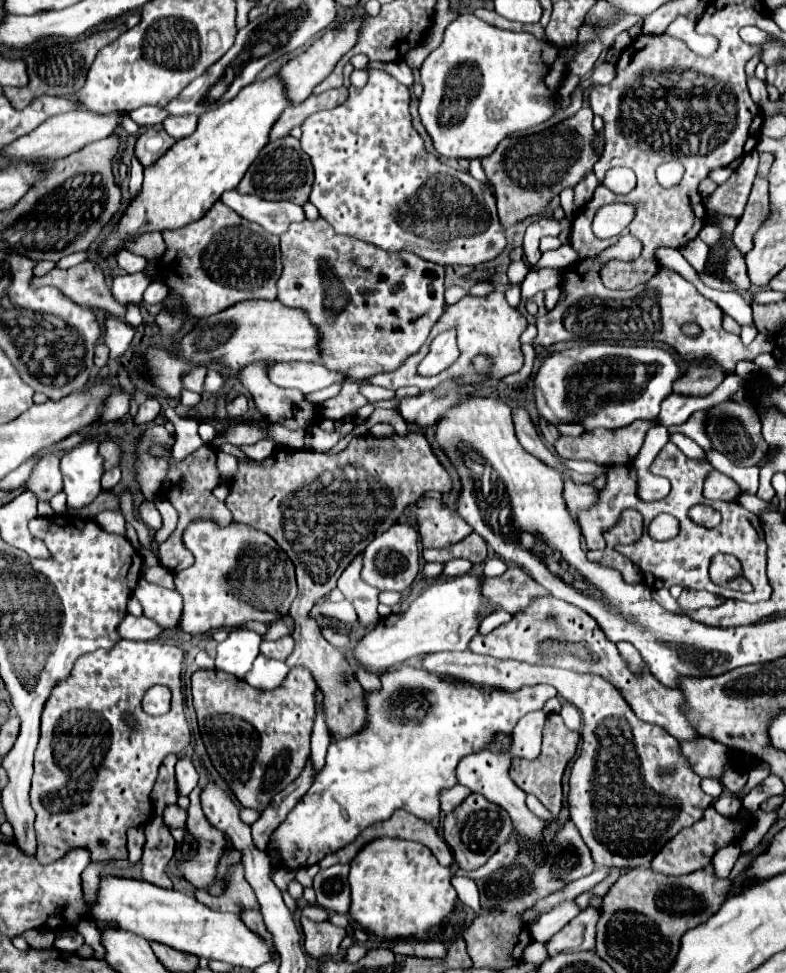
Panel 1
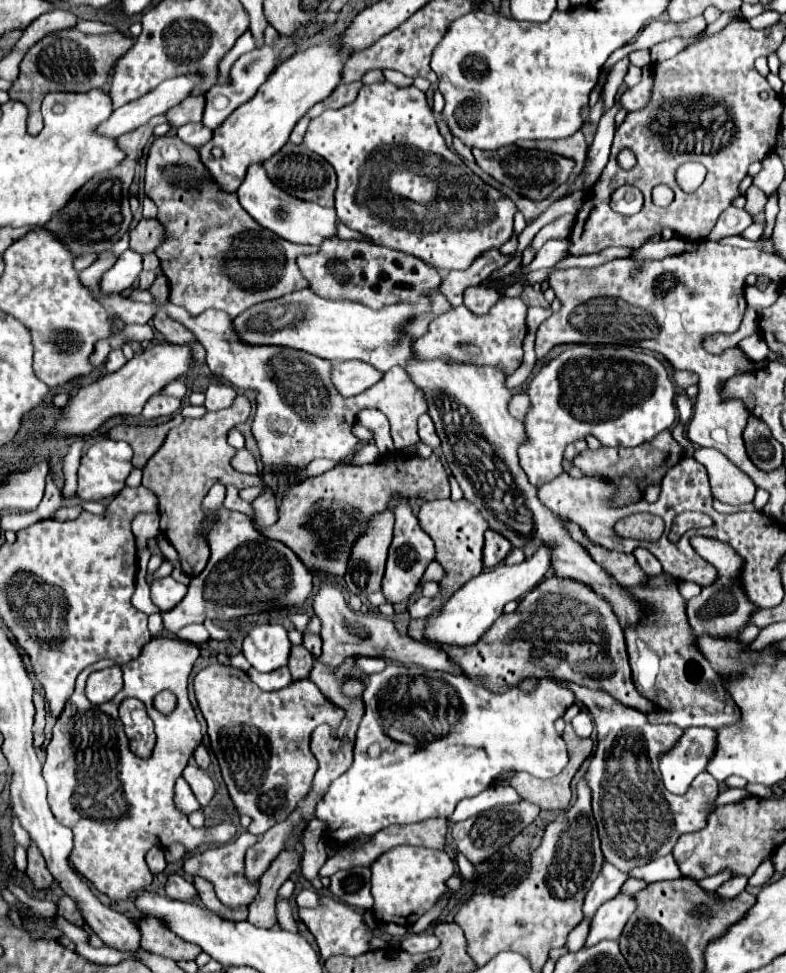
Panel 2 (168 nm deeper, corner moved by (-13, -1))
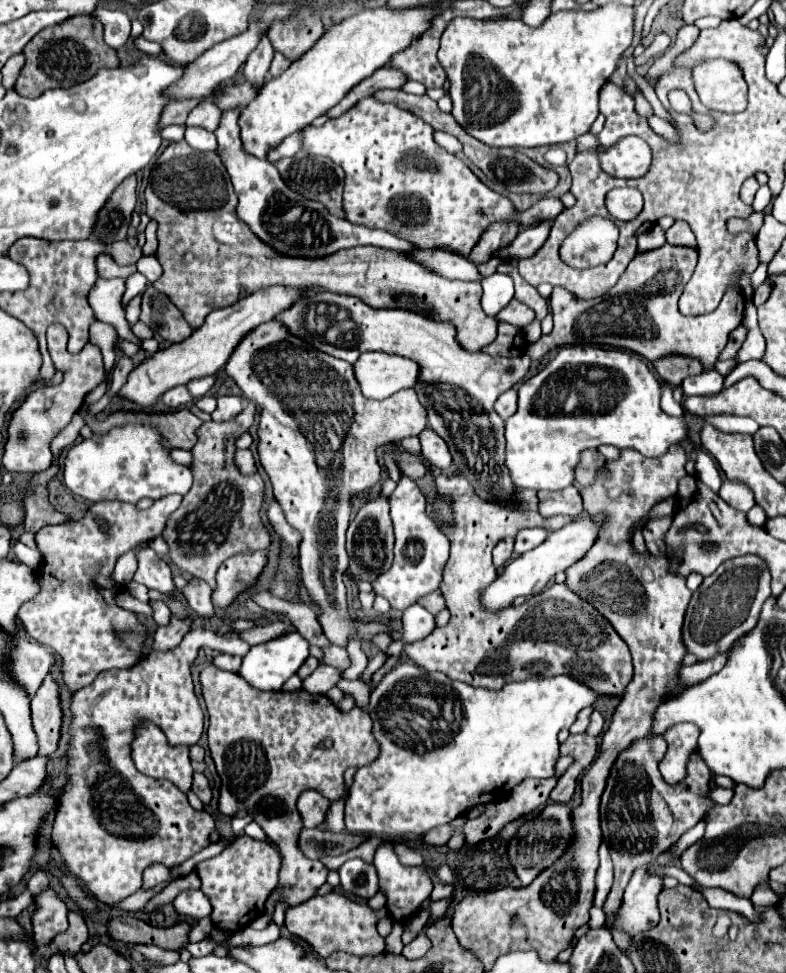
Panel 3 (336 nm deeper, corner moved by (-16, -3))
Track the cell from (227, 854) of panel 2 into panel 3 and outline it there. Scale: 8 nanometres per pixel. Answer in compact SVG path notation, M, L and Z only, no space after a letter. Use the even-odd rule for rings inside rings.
M242 834L220 856L198 864L198 876L202 880L200 890L212 902L214 912L210 918L218 930L238 932L250 920L264 914L264 904L278 884L278 862L278 852L270 844Z

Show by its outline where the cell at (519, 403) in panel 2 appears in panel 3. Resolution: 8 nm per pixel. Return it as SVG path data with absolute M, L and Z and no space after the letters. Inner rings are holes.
M510 388L508 392L504 392L504 394L496 400L496 404L494 404L496 414L498 414L502 420L506 420L508 416L512 416L512 414L516 412L516 400L518 400L518 394L516 394L514 388Z

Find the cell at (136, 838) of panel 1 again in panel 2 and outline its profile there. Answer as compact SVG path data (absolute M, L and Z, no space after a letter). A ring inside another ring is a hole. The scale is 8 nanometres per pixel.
M153 846L153 850L149 850L147 852L147 864L149 864L149 868L151 868L151 872L153 874L159 874L159 872L163 872L163 868L165 868L165 856L163 856L163 850L159 848L159 846Z

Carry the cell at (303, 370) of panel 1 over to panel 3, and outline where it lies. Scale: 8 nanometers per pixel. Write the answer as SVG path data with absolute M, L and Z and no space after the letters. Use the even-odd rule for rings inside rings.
M364 352L354 364L354 372L366 398L384 400L404 388L414 388L420 366L404 356Z

